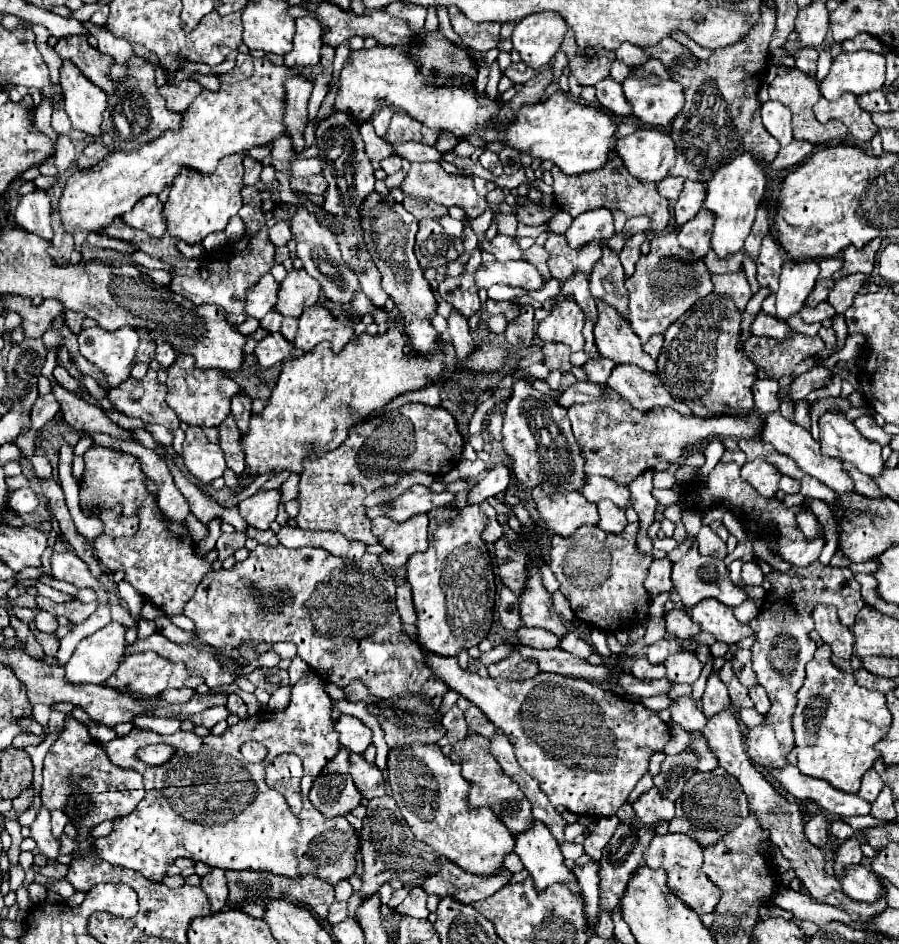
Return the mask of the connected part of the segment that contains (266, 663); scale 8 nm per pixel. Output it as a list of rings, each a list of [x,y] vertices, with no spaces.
[[[270,649],[258,657],[258,667],[276,667],[278,661],[280,661],[280,655]]]

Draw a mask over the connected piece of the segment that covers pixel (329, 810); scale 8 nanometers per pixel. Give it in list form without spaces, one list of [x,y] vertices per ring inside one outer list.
[[[340,747],[336,757],[320,771],[310,789],[310,801],[326,817],[344,815],[362,801],[362,793],[358,793],[358,787],[354,787],[354,781],[350,779],[348,749]]]

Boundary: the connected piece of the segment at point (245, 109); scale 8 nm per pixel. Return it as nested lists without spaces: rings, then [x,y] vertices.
[[[240,53],[236,67],[230,73],[220,75],[220,89],[204,89],[190,105],[190,109],[184,111],[180,131],[166,131],[156,141],[146,143],[130,153],[110,153],[96,167],[70,175],[56,207],[62,219],[62,227],[70,235],[74,235],[74,231],[100,233],[112,223],[114,217],[128,213],[136,201],[146,195],[160,193],[166,185],[170,185],[180,167],[214,173],[220,159],[276,141],[278,137],[286,135],[286,123],[282,123],[286,109],[284,81],[294,75],[306,75],[310,81],[314,81],[320,73],[324,73],[322,65],[312,69],[296,69],[286,65],[278,67],[266,57],[254,59],[252,55]]]

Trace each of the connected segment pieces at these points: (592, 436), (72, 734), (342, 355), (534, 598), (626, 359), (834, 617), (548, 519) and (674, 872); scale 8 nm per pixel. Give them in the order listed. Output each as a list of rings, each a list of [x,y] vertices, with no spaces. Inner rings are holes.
[[[604,385],[605,399],[600,402],[572,405],[568,409],[568,417],[572,421],[574,437],[582,449],[586,459],[584,471],[586,475],[602,475],[610,477],[620,485],[632,483],[642,471],[654,469],[660,461],[676,463],[680,459],[682,449],[706,437],[744,437],[752,439],[758,435],[762,425],[762,413],[752,411],[746,417],[718,417],[706,419],[698,415],[684,417],[674,409],[658,409],[658,411],[634,411],[630,403],[618,393]]]
[[[66,715],[64,729],[44,759],[44,783],[40,789],[42,807],[52,811],[66,811],[68,797],[74,793],[90,797],[88,813],[82,817],[70,817],[70,823],[78,829],[79,841],[83,841],[89,837],[90,829],[94,829],[98,823],[106,819],[114,821],[132,813],[144,797],[144,785],[142,775],[138,775],[134,769],[122,769],[110,763],[100,741],[88,733],[88,727],[72,715]]]
[[[394,325],[382,335],[362,333],[360,337],[352,339],[340,353],[330,351],[330,343],[318,343],[310,353],[296,359],[288,359],[282,365],[280,377],[264,411],[250,417],[250,427],[246,435],[242,435],[240,447],[246,455],[246,473],[280,475],[284,471],[290,471],[300,475],[306,457],[316,457],[334,451],[346,439],[350,427],[366,421],[370,413],[386,407],[398,395],[418,391],[442,381],[442,375],[446,373],[446,345],[442,343],[442,355],[438,355],[438,359],[418,359],[418,355],[414,355],[414,349],[410,353],[404,353],[406,345],[410,345],[410,339],[406,339],[404,331]],[[306,445],[312,447],[310,455],[306,451]]]
[[[528,571],[526,591],[520,597],[520,615],[526,627],[542,627],[558,635],[558,639],[562,639],[568,633],[566,625],[562,623],[558,613],[552,609],[550,593],[544,589],[540,577],[532,571]]]
[[[608,303],[598,305],[598,323],[594,325],[594,339],[600,355],[618,363],[632,363],[650,373],[656,373],[656,361],[642,349],[638,335],[634,335],[626,317],[618,315]]]
[[[818,605],[812,611],[812,619],[816,623],[818,635],[832,649],[832,663],[842,671],[852,673],[850,657],[854,653],[854,635],[846,625],[840,623],[838,611],[834,611],[830,605]]]
[[[534,487],[532,501],[536,503],[548,531],[562,537],[570,537],[584,523],[598,523],[598,507],[586,501],[578,491],[546,495],[542,487]]]
[[[666,833],[666,835],[656,835],[650,843],[650,847],[644,851],[646,865],[652,869],[666,869],[668,871],[668,887],[672,889],[674,895],[678,895],[690,909],[694,909],[698,915],[712,913],[718,899],[720,899],[720,889],[702,873],[702,847],[694,843],[694,839],[688,839],[682,833]]]

